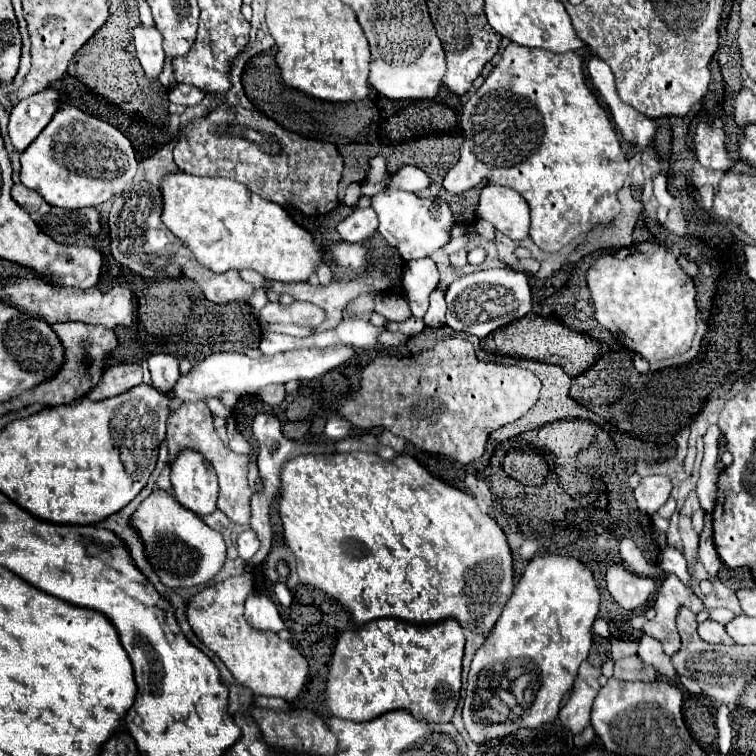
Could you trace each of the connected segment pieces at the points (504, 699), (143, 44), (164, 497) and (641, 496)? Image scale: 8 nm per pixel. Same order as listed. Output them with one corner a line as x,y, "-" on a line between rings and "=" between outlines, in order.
535,556
519,584
515,586
509,602
505,604
495,628
487,640
475,650
463,704
463,724
471,742
481,746
495,740
513,736
519,730
537,730
553,724
561,710
565,694
573,688
577,670
587,658
593,644
593,620
599,612
599,590
593,574
575,558
567,556
=
137,26
133,30
133,38
135,38
135,48
137,48
137,58
145,70
145,76
149,80
157,80
165,64
161,34
155,28
=
155,490
147,500
143,500
131,518
131,524
141,534
149,562
165,586
189,588
203,584
211,580
225,562
227,546
223,536
209,528
197,514
177,504
169,492
=
645,476
635,488
637,508
645,514
655,514
669,498
671,482
665,476

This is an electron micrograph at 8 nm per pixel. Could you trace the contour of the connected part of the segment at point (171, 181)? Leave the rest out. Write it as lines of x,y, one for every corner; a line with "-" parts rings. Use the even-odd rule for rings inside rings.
175,172
165,176
161,184
163,192
163,224
183,240
197,256
197,260
211,268
213,272
225,272
229,268
241,270
249,268
259,272
267,280
279,282
307,282
311,276
317,274
321,264
333,264
341,272
363,272
367,270
367,248
363,244
349,244
349,242
335,242
331,246
321,246
313,240
311,232
297,224
283,206
259,198
257,194
249,192
245,184
225,178
199,178
183,172

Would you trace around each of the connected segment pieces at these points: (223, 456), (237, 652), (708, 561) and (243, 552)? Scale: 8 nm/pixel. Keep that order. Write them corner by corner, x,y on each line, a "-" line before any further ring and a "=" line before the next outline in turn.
181,404
177,410
169,414
167,424
167,444
169,444
169,462
173,456
183,448
197,448
203,456
213,464
219,476
219,500
217,508
225,512
233,522
247,524
249,522
249,500
253,490
247,484
247,470
249,470
249,456
239,456
231,448
223,444
217,430
213,428
213,414
207,404
=
249,572
205,588
187,604
189,624
201,642
223,660
237,682
251,688
257,696
277,696
293,702
303,692
309,664
289,642
279,640
279,636
273,636
271,632
257,632
255,628
249,628
243,616
243,604
251,588
253,576
=
707,512
704,517
703,536
699,537
699,560
703,562
705,570
709,572
709,576
717,576
719,572
719,556
713,548
712,534
713,534
713,518
712,512
=
245,530
237,536
237,552
239,552
239,558
249,562
249,558
259,550
259,540
257,540
257,534
253,530

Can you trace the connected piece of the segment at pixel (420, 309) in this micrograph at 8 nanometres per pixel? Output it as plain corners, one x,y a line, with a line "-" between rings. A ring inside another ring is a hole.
419,258
407,262
403,288
405,288
405,300
409,302
409,308
415,318
423,318
427,314
429,294
437,284
439,284
439,272
431,258

